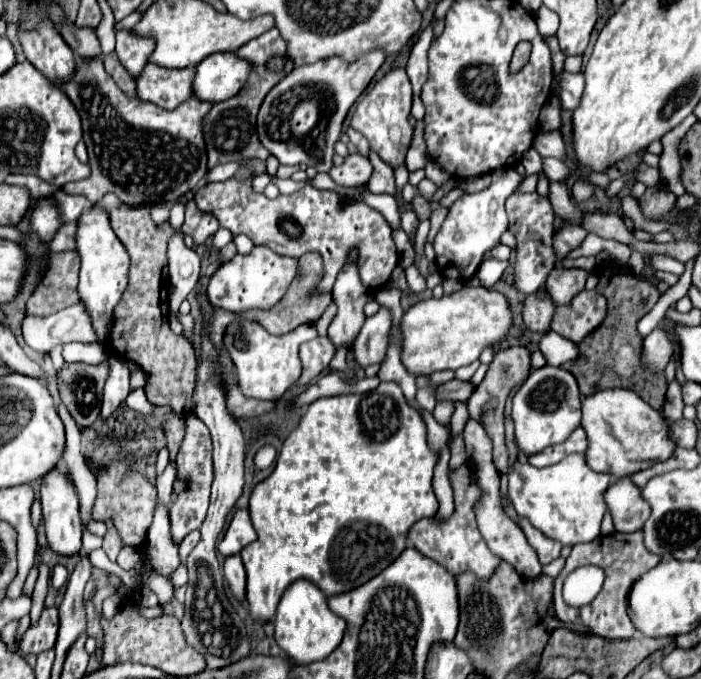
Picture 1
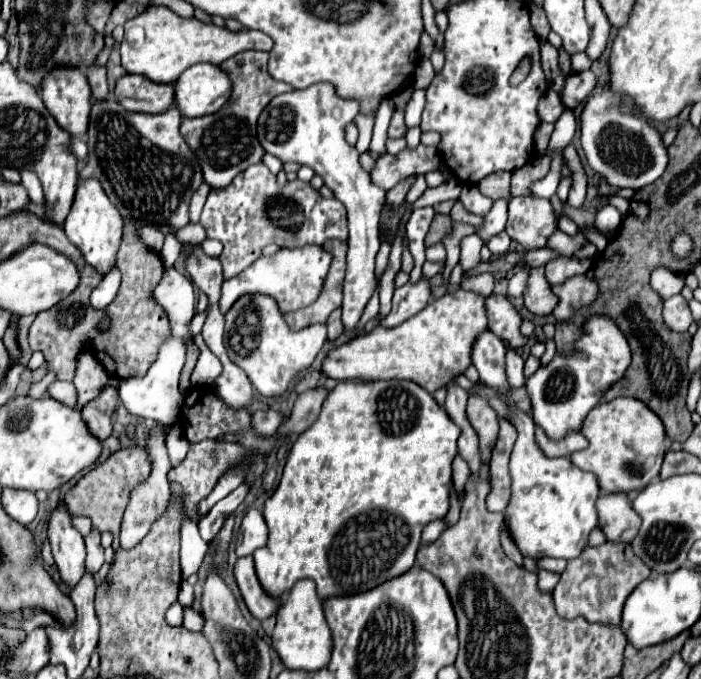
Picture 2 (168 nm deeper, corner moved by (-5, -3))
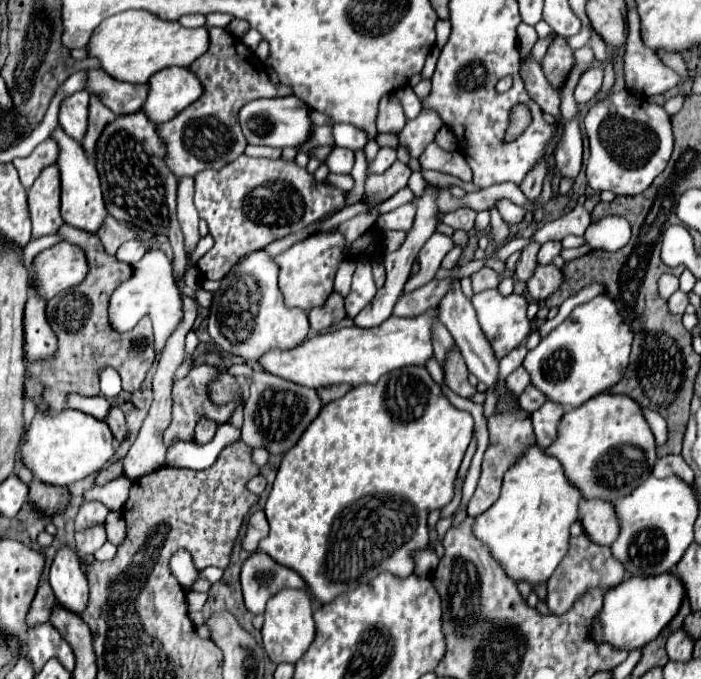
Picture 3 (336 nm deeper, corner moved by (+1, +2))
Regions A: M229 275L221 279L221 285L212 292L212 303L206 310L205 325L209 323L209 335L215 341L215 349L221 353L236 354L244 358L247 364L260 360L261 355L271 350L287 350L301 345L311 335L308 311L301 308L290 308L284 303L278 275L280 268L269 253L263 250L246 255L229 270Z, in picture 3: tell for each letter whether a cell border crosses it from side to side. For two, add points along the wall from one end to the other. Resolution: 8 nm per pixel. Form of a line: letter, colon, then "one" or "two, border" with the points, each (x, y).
A: one

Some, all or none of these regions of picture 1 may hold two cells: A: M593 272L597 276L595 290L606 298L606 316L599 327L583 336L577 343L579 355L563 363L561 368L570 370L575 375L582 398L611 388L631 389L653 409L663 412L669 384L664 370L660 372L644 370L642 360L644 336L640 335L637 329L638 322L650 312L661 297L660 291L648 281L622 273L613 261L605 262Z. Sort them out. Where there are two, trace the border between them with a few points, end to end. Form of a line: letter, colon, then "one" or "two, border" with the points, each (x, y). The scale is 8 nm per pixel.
A: one

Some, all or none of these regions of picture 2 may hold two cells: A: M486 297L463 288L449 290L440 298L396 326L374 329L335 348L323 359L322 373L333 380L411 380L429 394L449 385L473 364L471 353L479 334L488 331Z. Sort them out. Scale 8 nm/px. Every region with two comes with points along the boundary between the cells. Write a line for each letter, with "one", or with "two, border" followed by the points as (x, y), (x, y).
A: one

